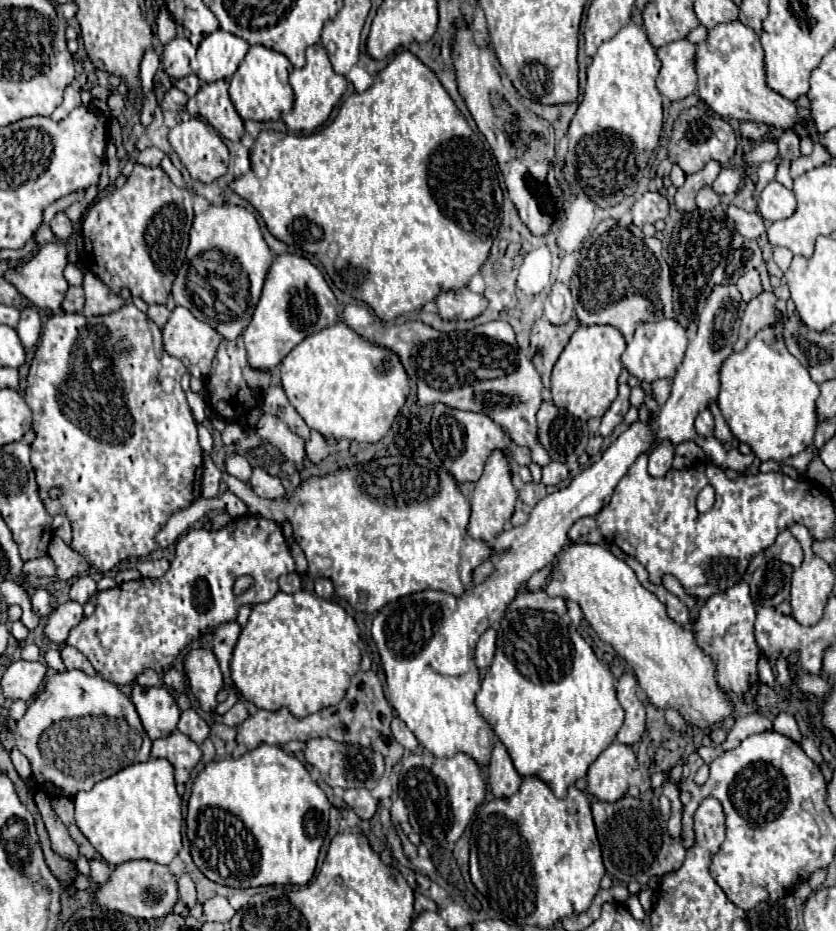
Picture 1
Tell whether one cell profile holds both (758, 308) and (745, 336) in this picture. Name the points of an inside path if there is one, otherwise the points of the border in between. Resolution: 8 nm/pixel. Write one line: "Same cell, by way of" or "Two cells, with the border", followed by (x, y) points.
Same cell, by way of (748, 335)

